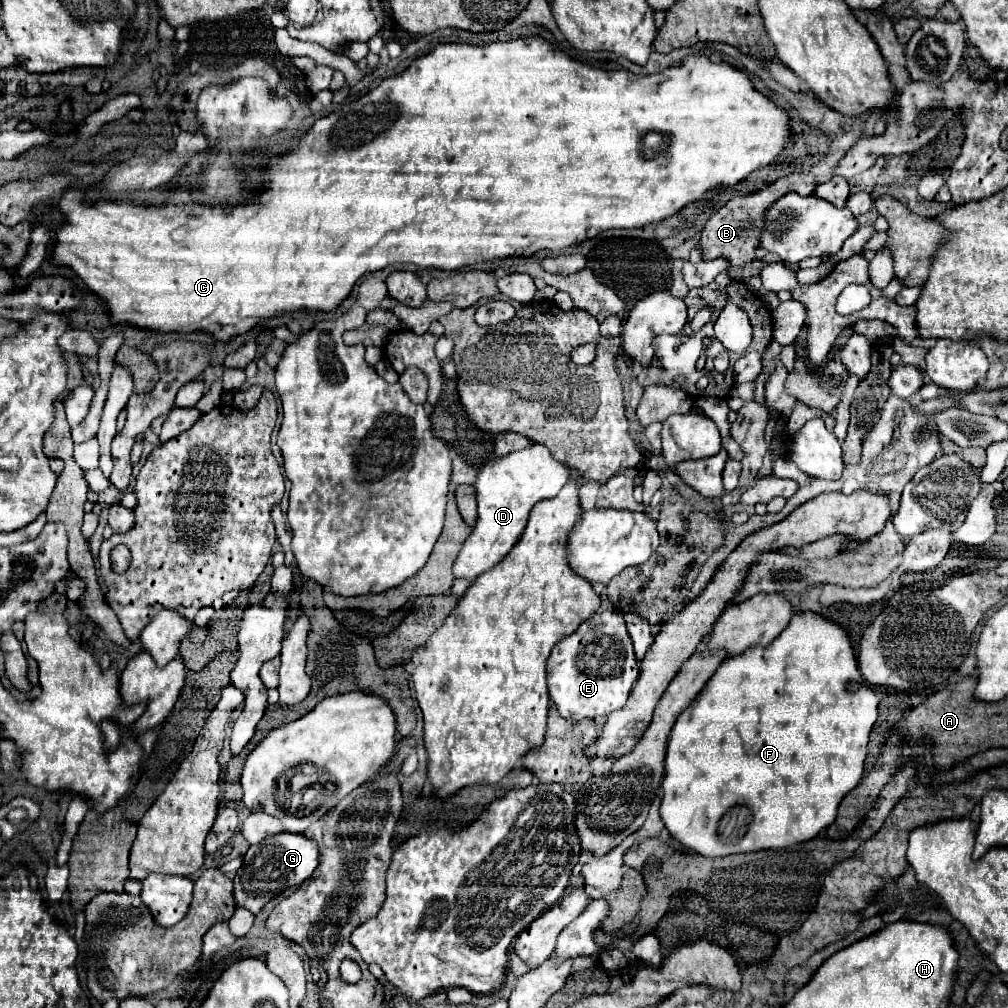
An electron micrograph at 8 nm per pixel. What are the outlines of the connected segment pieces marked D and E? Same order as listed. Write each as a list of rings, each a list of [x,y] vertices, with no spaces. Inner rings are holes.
[[[538,444],[484,464],[476,482],[478,522],[454,562],[454,576],[472,582],[482,572],[494,568],[522,536],[532,506],[544,498],[554,498],[570,478],[568,468],[556,462],[546,446]]]
[[[610,608],[598,612],[580,628],[560,640],[548,658],[548,694],[550,702],[558,708],[562,718],[606,718],[610,712],[620,710],[638,680],[638,662],[634,658],[632,642],[626,632],[622,612]]]

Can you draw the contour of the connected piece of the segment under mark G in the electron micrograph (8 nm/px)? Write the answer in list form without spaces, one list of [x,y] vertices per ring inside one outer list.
[[[276,834],[252,844],[244,854],[244,862],[234,876],[234,900],[236,906],[258,914],[262,906],[274,896],[282,894],[290,886],[300,886],[318,866],[318,844],[304,834]]]

